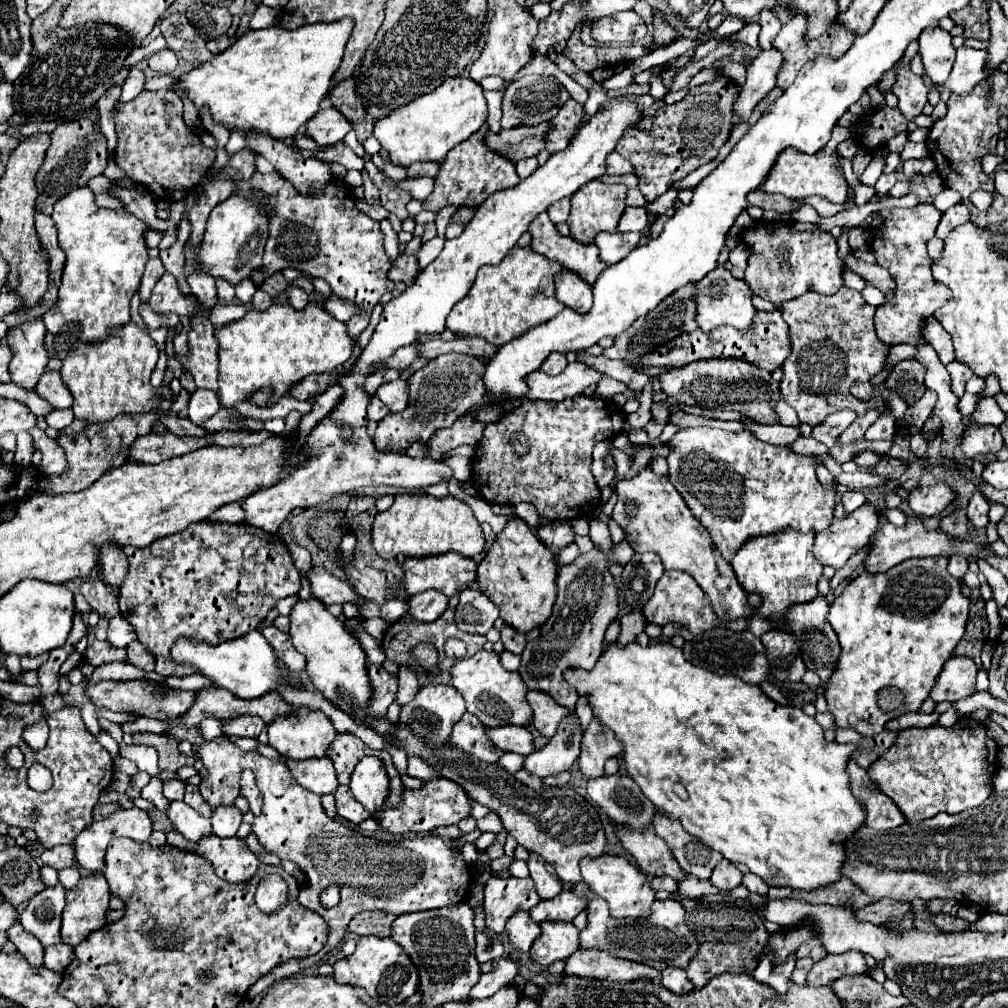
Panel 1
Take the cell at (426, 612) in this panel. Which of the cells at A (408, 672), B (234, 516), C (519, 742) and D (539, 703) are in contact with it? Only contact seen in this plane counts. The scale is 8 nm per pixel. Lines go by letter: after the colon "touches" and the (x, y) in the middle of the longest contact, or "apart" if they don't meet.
A: apart
B: apart
C: apart
D: apart

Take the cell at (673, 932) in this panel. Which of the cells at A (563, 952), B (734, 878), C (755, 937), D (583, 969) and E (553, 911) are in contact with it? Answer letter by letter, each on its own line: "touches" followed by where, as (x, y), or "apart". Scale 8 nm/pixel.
A: touches (579, 939)
B: apart
C: touches (691, 929)
D: touches (622, 958)
E: touches (582, 894)

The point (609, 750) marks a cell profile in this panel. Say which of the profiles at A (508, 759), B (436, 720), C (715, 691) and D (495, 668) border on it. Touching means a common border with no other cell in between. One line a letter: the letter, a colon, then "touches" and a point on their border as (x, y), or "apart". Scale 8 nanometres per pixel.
A: apart
B: apart
C: touches (619, 741)
D: apart

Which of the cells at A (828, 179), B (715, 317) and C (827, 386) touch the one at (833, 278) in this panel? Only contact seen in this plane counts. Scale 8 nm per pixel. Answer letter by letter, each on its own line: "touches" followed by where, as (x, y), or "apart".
A: apart
B: touches (747, 286)
C: touches (813, 291)

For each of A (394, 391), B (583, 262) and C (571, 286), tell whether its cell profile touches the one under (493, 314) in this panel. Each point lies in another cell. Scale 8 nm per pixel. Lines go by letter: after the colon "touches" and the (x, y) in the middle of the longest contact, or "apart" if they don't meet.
A: apart
B: touches (545, 256)
C: touches (554, 290)

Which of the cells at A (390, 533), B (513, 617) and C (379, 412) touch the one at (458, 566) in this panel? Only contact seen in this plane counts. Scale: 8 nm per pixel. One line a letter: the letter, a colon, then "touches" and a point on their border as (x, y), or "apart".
A: touches (442, 553)
B: touches (475, 573)
C: apart

